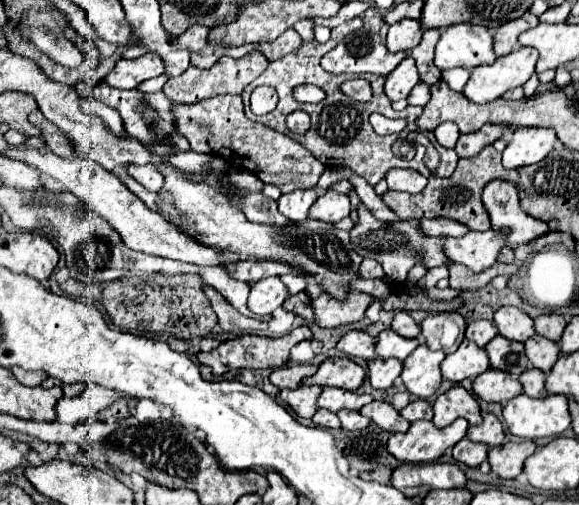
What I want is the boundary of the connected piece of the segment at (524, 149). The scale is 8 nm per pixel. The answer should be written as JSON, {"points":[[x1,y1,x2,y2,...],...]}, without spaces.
{"points":[[523,127,513,133,513,139,503,151,505,169,519,169,525,165,539,163,553,149,557,135,553,129]]}

